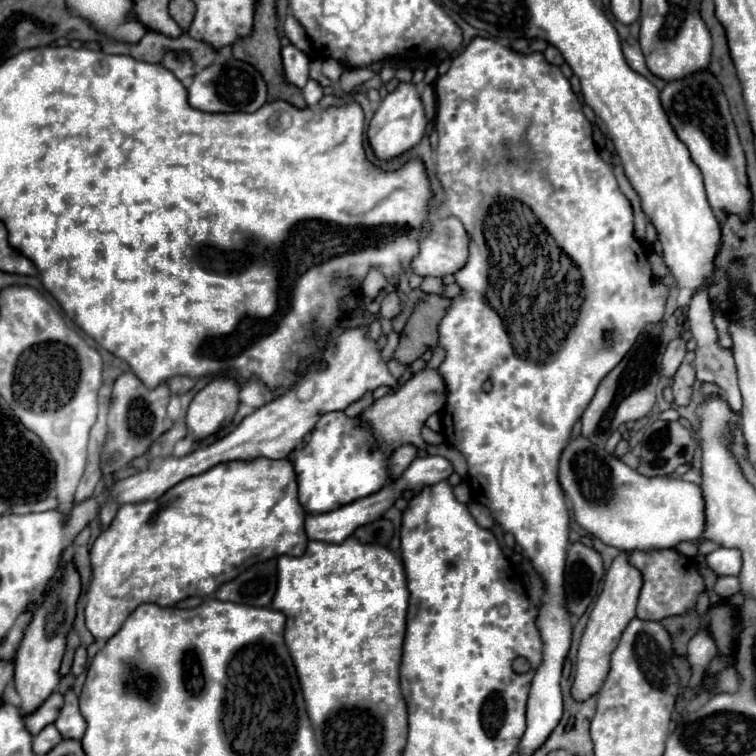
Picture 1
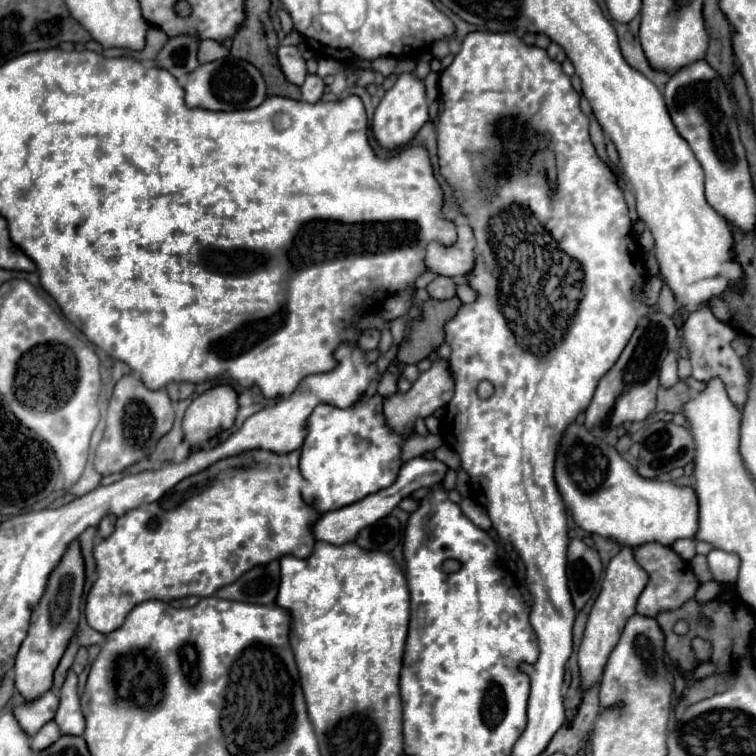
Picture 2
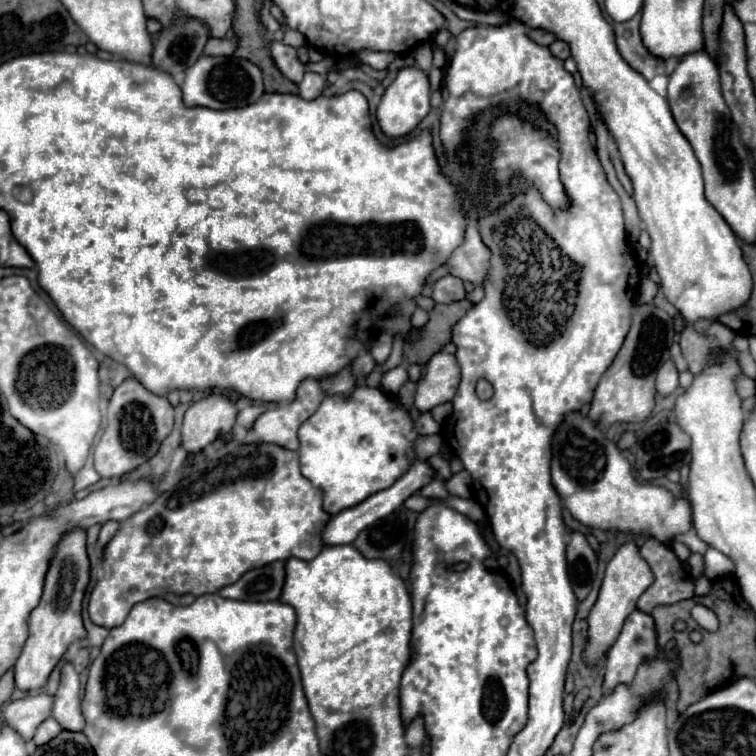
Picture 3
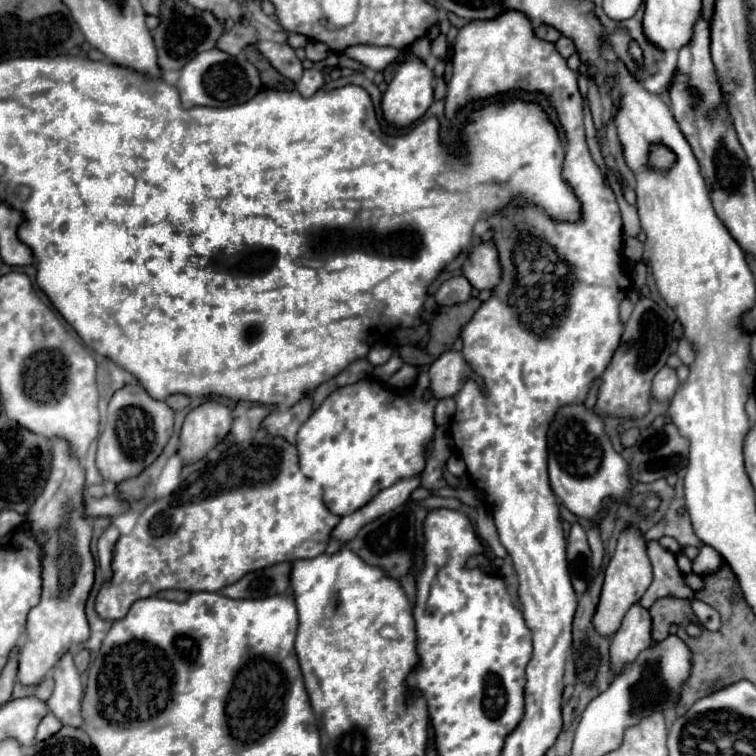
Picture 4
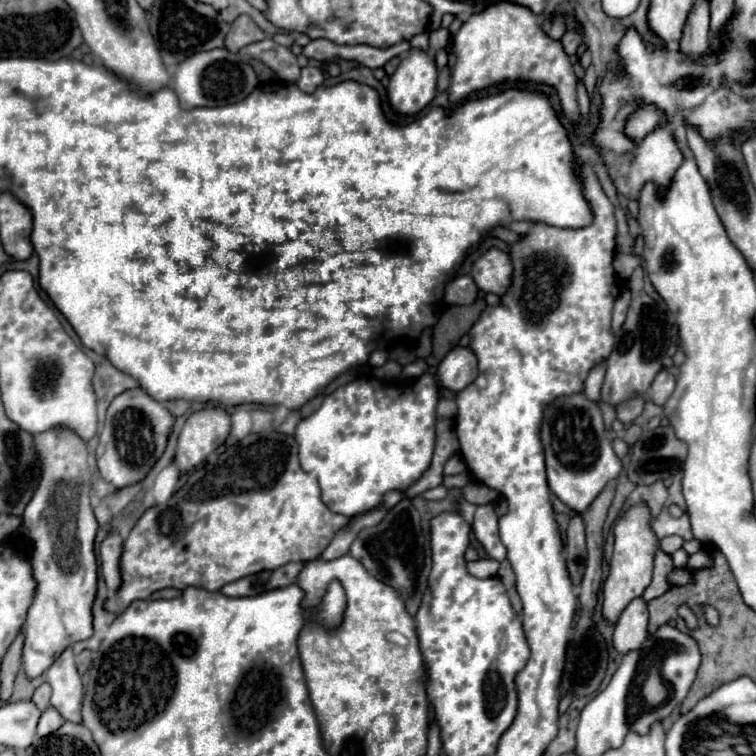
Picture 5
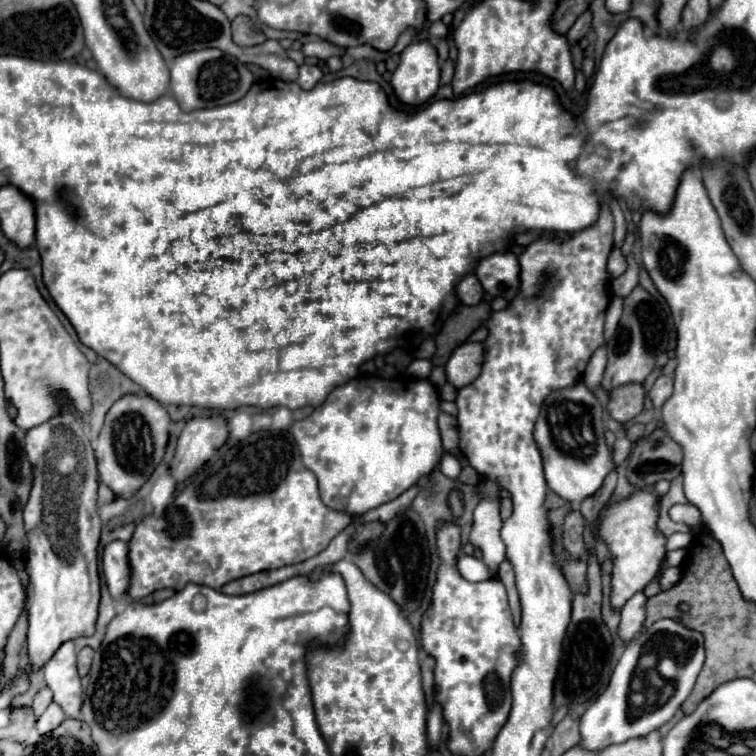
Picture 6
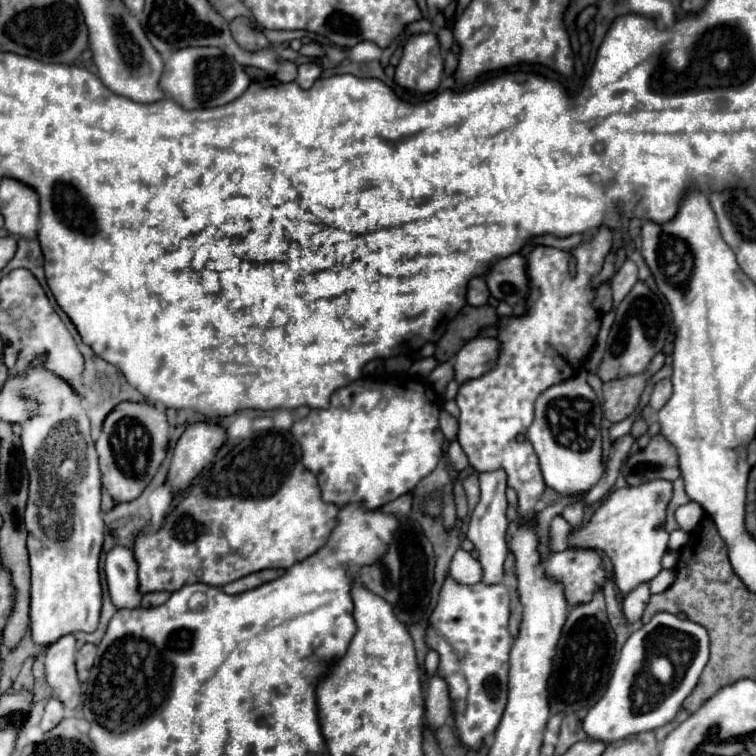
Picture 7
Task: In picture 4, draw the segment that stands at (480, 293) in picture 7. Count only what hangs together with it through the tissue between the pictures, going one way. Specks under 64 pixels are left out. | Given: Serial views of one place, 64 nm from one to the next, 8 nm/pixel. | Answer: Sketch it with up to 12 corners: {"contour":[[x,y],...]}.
{"contour":[[464,276],[442,282],[434,298],[440,306],[468,302],[472,284]]}

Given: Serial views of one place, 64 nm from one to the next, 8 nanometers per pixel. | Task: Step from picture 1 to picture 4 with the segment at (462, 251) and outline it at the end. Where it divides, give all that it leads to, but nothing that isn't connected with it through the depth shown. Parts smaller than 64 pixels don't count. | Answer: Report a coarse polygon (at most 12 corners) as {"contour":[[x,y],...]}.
{"contour":[[478,244],[464,262],[476,290],[494,290],[502,268],[494,244]]}

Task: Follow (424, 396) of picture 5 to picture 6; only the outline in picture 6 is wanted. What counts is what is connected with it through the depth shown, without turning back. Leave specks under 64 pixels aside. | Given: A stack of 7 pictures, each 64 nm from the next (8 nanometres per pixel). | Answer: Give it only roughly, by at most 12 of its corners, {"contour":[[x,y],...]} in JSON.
{"contour":[[356,378],[290,432],[332,510],[438,466],[430,380]]}

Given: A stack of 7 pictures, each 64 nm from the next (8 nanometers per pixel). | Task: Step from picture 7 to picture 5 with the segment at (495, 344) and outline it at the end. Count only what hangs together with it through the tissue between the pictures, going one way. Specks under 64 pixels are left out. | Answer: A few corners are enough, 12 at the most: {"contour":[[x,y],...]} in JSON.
{"contour":[[454,348],[438,366],[440,388],[460,392],[478,376],[470,348]]}

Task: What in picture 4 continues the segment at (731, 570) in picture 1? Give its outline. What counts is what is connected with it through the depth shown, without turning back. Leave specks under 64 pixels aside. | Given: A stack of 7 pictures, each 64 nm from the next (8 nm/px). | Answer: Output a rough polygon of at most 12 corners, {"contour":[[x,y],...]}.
{"contour":[[702,546],[692,560],[692,572],[716,572],[722,556],[712,546]]}

